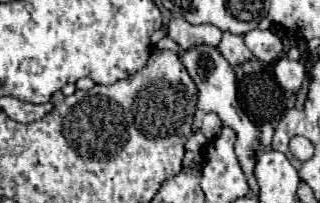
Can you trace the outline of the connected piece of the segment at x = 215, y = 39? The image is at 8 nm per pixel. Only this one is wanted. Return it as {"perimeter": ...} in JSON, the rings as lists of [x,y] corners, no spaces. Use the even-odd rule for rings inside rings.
{"perimeter":[[[176,16],[166,26],[166,36],[172,38],[180,48],[190,48],[194,44],[210,44],[218,46],[222,32],[216,26],[194,26],[186,22],[182,16]]]}

